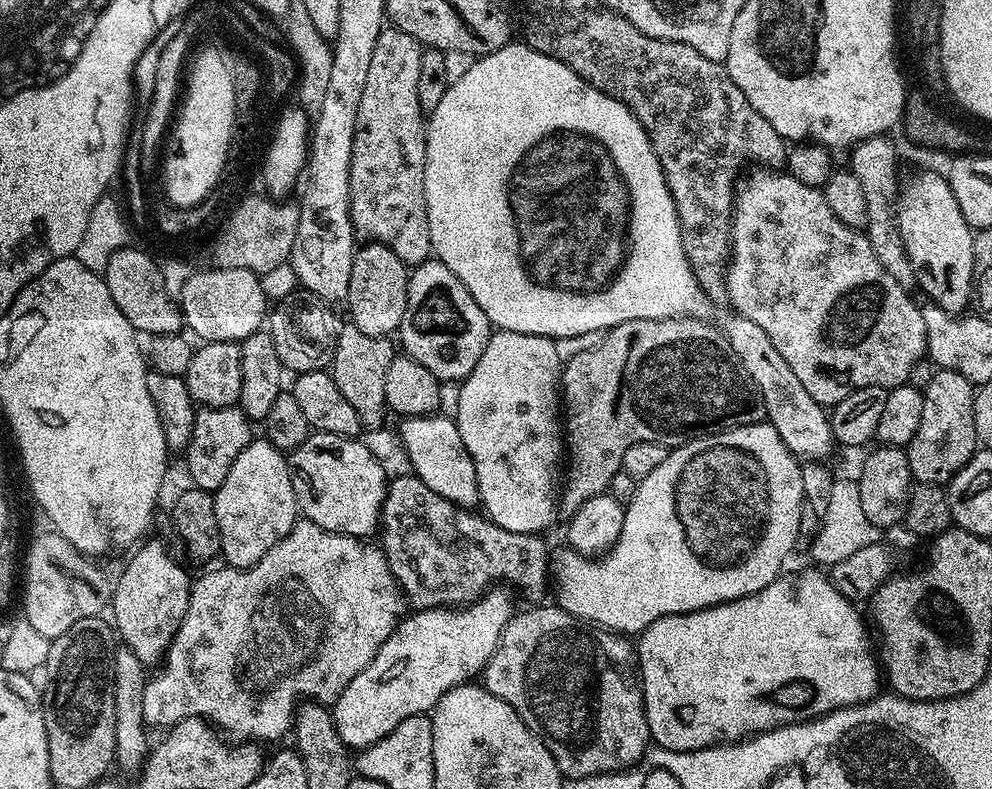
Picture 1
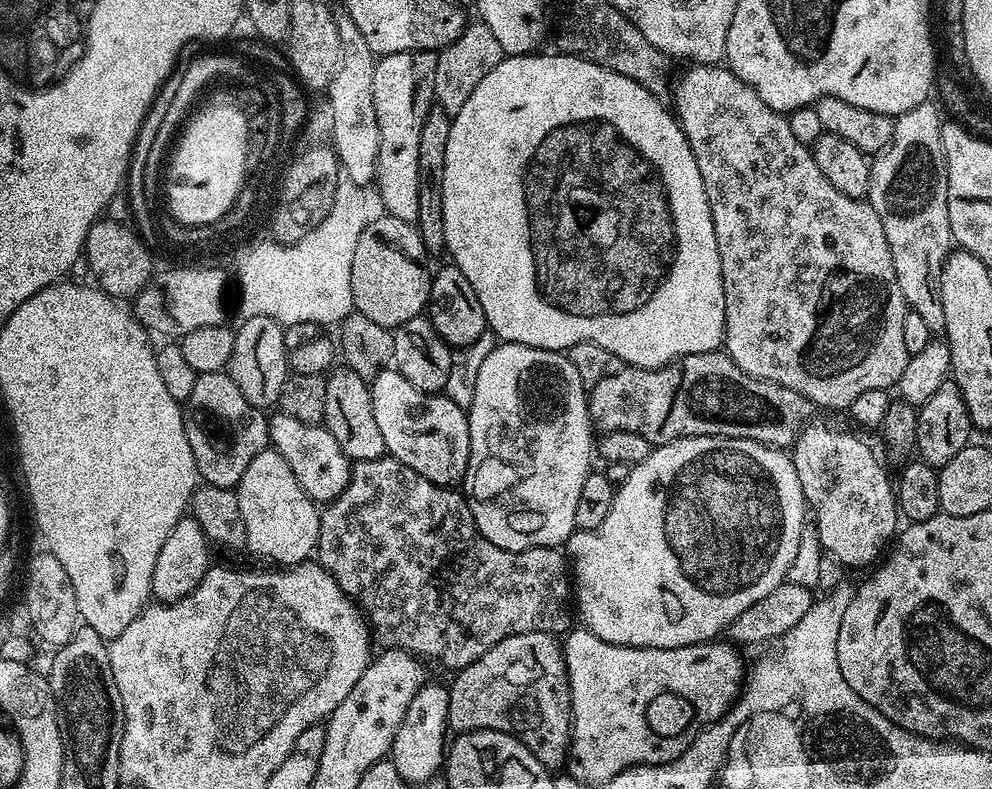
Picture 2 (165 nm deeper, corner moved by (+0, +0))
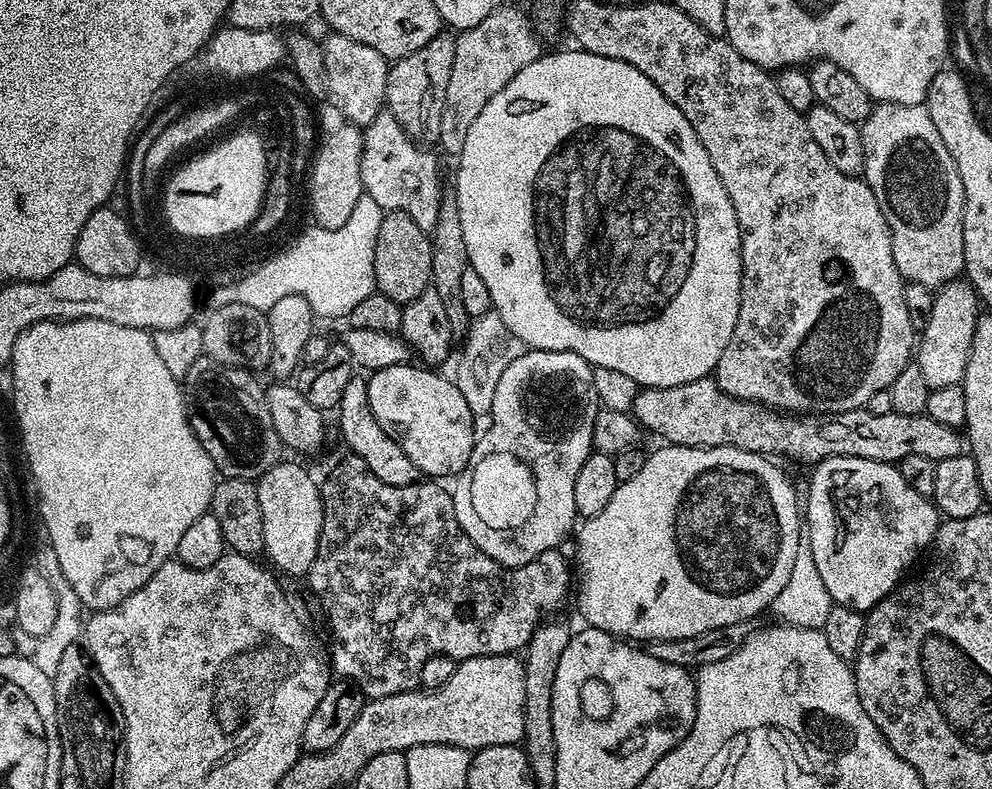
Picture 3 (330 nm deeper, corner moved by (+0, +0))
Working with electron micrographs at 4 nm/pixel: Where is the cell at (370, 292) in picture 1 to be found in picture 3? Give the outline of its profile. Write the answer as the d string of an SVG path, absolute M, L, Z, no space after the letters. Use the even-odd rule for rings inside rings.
M385 212L378 226L378 242L374 242L374 278L376 291L386 298L408 304L432 283L432 241L410 214Z

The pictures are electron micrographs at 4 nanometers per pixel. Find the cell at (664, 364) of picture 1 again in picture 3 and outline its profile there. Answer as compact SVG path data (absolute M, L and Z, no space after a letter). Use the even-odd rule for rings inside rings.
M705 378L686 382L682 386L669 388L641 387L633 398L630 409L636 417L636 423L641 429L661 436L661 441L669 445L681 444L687 448L717 448L730 446L741 448L747 452L758 452L769 458L789 456L792 460L801 460L807 466L815 466L821 460L831 456L857 456L883 464L896 464L910 454L919 454L921 458L945 460L961 455L966 444L961 433L950 426L942 426L942 422L934 422L927 414L922 416L907 416L891 412L890 414L870 414L867 407L846 410L845 412L809 412L807 414L789 414L783 410L767 408L765 404L756 404L753 400L739 400L726 394L716 385L715 379Z

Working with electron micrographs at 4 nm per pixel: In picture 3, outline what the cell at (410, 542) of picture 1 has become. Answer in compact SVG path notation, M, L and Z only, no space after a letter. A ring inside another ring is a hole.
M344 454L344 457L337 462L332 468L332 473L329 474L325 480L322 480L322 487L320 490L320 496L324 499L324 517L322 518L322 530L320 531L320 537L318 538L318 550L316 551L316 557L314 562L310 566L308 575L306 577L306 583L312 587L314 595L320 599L320 604L324 607L324 616L328 619L328 628L332 631L332 656L330 652L330 668L337 677L350 680L352 683L359 686L360 691L365 694L370 694L371 699L377 700L383 696L389 696L390 694L402 694L403 692L413 691L420 684L420 675L422 674L422 666L426 666L426 662L432 656L449 656L451 660L461 661L469 660L475 656L506 656L509 654L519 653L521 650L527 648L530 638L534 634L534 630L541 622L556 612L564 604L564 599L568 596L568 583L573 583L574 576L570 571L570 560L563 556L563 551L551 548L546 550L542 554L538 554L538 558L534 558L530 562L520 564L517 568L507 568L505 564L499 564L494 562L494 558L490 558L490 554L486 554L474 541L466 534L466 530L462 530L462 526L458 522L458 518L454 514L454 502L452 501L452 493L446 487L443 488L443 483L437 482L432 478L424 478L414 484L407 484L406 486L390 486L390 482L382 482L382 478L374 478L374 474L370 470L370 466L366 466L366 462L362 462L362 458L353 456L351 454Z

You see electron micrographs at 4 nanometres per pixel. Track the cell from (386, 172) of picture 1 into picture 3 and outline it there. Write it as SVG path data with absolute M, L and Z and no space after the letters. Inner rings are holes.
M441 34L430 38L422 50L414 50L409 56L395 61L388 70L387 111L398 118L402 130L421 146L432 146L440 139L442 106L446 98L446 86L450 86L450 66L454 66L455 39Z

